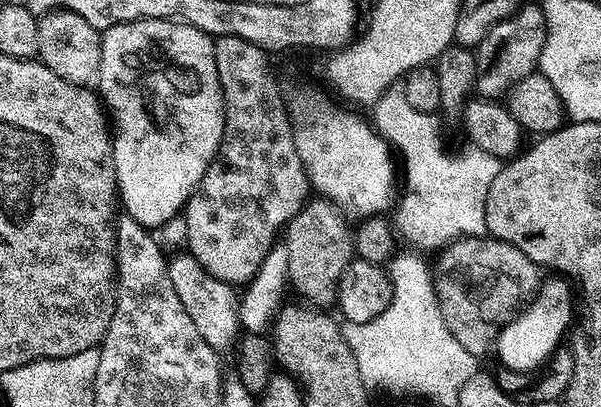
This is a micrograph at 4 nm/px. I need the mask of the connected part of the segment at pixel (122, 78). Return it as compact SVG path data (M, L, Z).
M134 20L128 24L118 24L102 33L101 74L99 75L98 95L109 113L113 125L113 158L115 159L115 182L117 196L125 207L126 215L132 216L136 222L148 230L159 230L173 216L180 215L187 207L187 199L195 193L195 187L201 182L205 170L213 162L223 137L223 91L217 78L217 62L215 61L215 40L206 36L188 24L176 20Z

